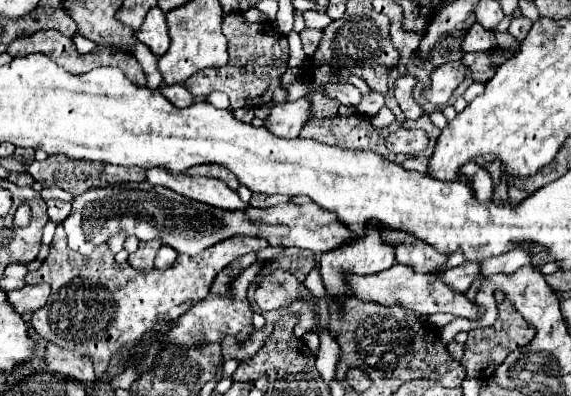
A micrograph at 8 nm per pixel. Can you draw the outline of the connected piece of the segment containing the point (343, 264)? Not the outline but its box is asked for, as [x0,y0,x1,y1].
[319,227,395,299]

